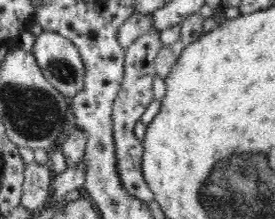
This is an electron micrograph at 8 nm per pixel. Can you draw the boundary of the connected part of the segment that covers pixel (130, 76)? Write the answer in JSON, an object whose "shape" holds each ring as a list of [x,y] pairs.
{"shape":[[[152,29],[148,34],[139,36],[132,46],[125,50],[125,76],[117,98],[114,100],[114,106],[112,106],[112,137],[114,137],[114,145],[116,145],[116,169],[118,169],[122,187],[126,189],[128,194],[145,203],[154,200],[154,193],[146,184],[144,173],[142,173],[144,147],[142,147],[142,141],[134,133],[134,124],[146,112],[148,104],[154,99],[153,83],[157,76],[155,74],[155,60],[163,46],[160,41],[160,31]]]}

